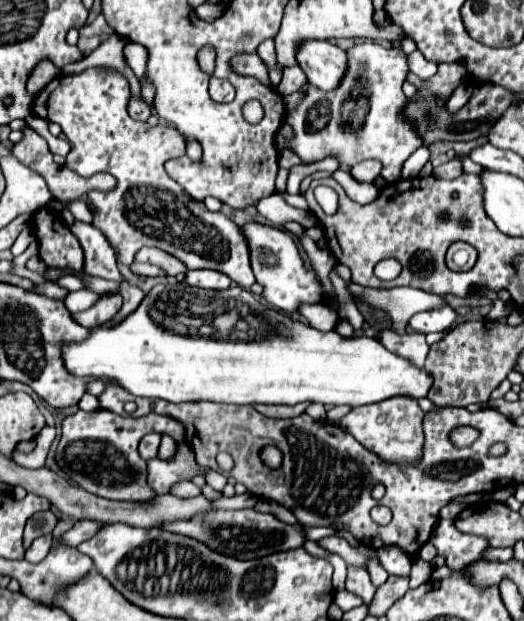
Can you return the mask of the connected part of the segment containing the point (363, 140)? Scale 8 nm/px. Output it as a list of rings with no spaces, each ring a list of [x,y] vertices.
[[[364,42],[348,50],[348,64],[346,80],[342,80],[334,92],[322,92],[310,84],[302,88],[306,100],[294,112],[288,112],[286,118],[292,126],[292,138],[280,136],[276,148],[296,152],[306,164],[334,156],[342,166],[352,168],[354,164],[374,158],[382,162],[382,178],[396,182],[406,158],[424,144],[418,136],[418,128],[412,126],[414,122],[402,116],[408,104],[402,92],[408,74],[406,56],[396,48],[386,50],[374,42]]]

